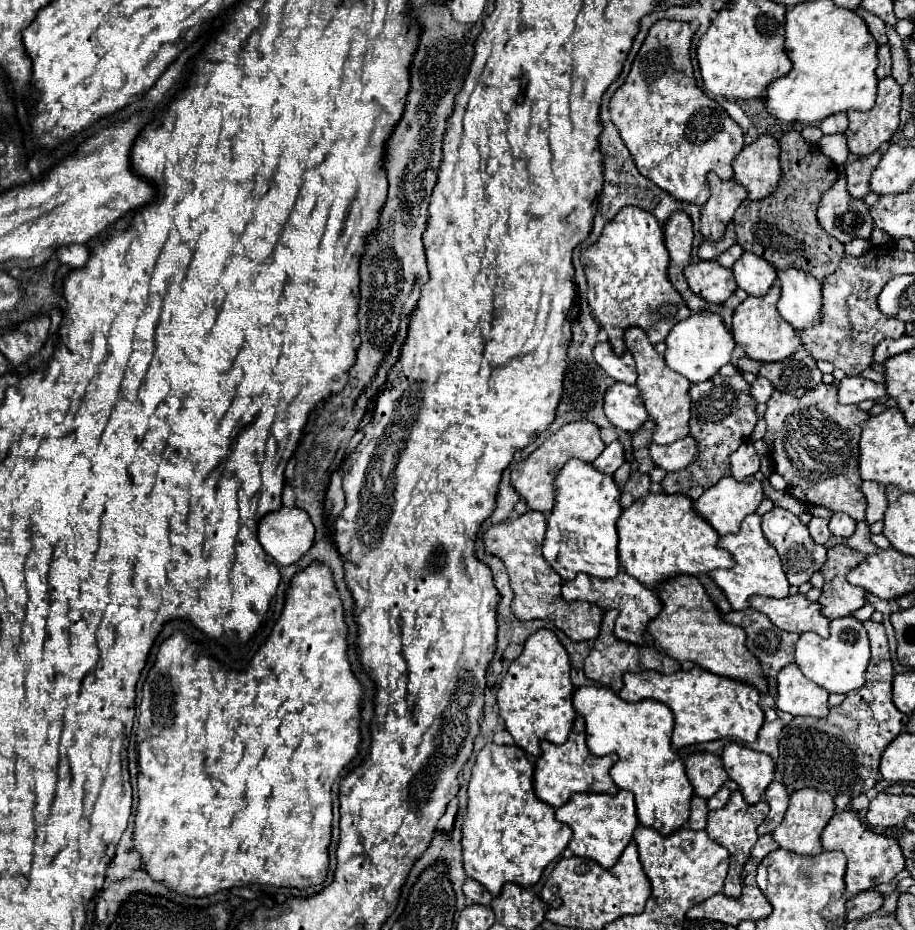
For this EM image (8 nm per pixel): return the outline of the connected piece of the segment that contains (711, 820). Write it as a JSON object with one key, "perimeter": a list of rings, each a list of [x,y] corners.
{"perimeter":[[[734,791],[730,795],[730,801],[722,809],[708,813],[708,825],[706,825],[708,837],[718,841],[720,845],[724,845],[730,851],[730,871],[728,871],[728,877],[726,877],[726,883],[724,883],[724,895],[726,897],[740,897],[742,869],[744,869],[744,865],[750,857],[750,849],[758,841],[756,829],[766,819],[766,813],[768,813],[768,805],[764,801],[758,801],[756,805],[748,805],[740,791]]]}

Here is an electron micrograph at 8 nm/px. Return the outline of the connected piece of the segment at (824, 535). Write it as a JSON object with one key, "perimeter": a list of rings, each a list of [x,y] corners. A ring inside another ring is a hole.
{"perimeter":[[[812,517],[810,523],[808,523],[808,531],[810,531],[810,537],[824,545],[828,539],[830,539],[830,529],[828,529],[828,519],[820,519],[820,517]]]}

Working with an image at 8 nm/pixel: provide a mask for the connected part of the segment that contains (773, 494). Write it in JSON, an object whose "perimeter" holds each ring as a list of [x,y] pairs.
{"perimeter":[[[764,477],[762,485],[764,485],[764,497],[766,497],[766,499],[770,499],[776,507],[788,509],[788,511],[792,511],[794,515],[800,515],[800,513],[804,513],[804,511],[806,511],[806,505],[804,505],[802,501],[794,499],[788,491],[776,491],[776,489],[772,489],[772,487],[770,487],[768,477]]]}

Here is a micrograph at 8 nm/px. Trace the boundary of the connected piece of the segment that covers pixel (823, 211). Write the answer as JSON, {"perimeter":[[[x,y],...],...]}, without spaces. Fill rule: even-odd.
{"perimeter":[[[842,169],[838,171],[836,183],[822,195],[816,217],[820,227],[840,243],[848,243],[852,239],[870,239],[874,227],[868,205],[862,199],[850,197]]]}

